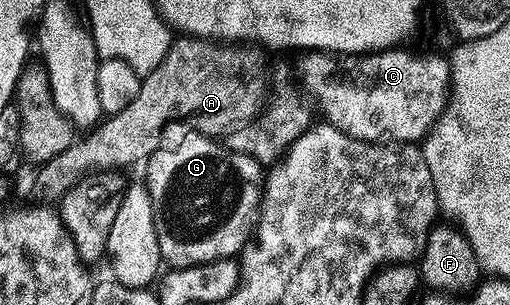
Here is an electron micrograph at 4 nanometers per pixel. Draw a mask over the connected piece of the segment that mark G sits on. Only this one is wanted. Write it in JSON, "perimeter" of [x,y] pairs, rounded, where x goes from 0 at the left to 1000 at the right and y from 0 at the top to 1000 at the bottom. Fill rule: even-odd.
{"perimeter":[[[371,443],[349,475],[318,482],[292,511],[280,600],[290,613],[304,692],[304,770],[312,784],[318,859],[341,882],[396,869],[433,843],[463,846],[488,800],[512,695],[516,544],[492,508],[453,495],[431,459]]]}

